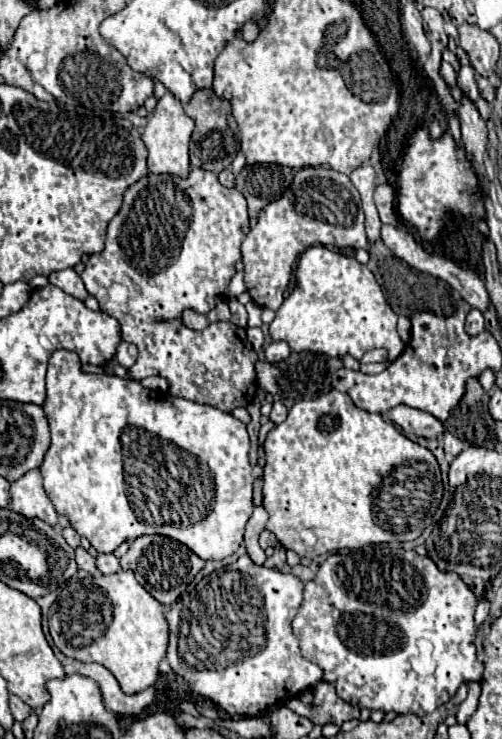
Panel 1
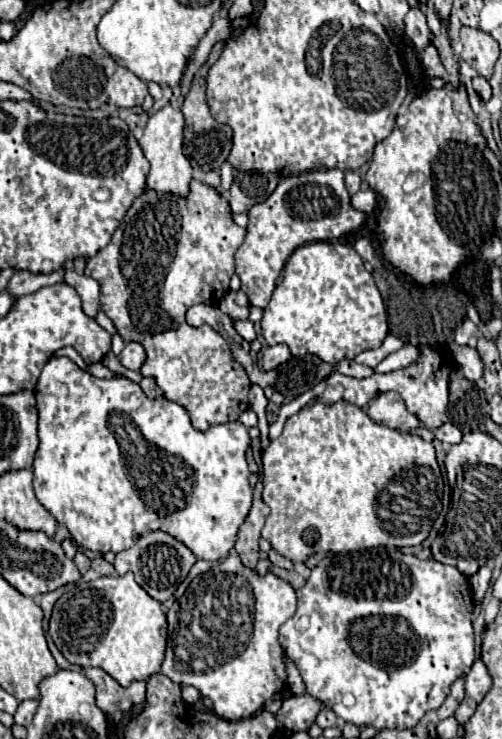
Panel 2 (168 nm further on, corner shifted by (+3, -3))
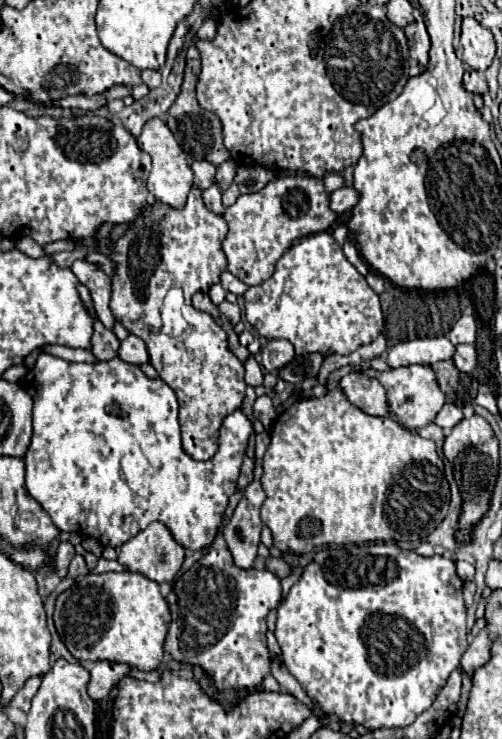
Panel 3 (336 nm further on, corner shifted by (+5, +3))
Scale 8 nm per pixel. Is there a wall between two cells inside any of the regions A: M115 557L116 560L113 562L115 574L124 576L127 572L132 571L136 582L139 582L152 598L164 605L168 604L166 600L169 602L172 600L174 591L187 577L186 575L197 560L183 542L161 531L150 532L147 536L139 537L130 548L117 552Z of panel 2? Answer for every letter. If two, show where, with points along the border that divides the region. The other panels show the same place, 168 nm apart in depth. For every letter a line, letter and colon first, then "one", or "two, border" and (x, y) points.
A: one

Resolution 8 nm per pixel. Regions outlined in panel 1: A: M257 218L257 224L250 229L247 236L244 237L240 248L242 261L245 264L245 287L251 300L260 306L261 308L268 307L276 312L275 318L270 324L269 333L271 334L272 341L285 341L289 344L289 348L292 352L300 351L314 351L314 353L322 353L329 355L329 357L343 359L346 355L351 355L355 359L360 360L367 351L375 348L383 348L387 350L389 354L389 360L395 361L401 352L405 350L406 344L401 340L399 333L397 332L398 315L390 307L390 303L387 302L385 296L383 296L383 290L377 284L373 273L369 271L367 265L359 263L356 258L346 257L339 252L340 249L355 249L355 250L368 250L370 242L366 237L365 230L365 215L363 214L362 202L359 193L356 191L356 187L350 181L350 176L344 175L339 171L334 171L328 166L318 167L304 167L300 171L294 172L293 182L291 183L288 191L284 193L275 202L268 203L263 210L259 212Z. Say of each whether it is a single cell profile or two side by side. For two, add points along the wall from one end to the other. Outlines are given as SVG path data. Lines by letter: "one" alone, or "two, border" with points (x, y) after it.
A: two, border (338, 251), (321, 245), (310, 246), (298, 258), (293, 272), (294, 281), (276, 312)

